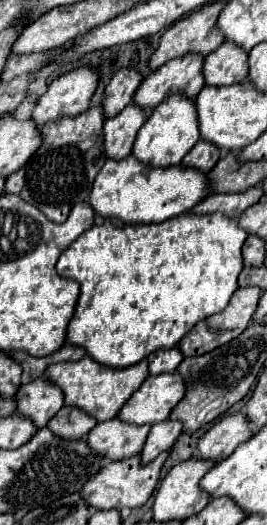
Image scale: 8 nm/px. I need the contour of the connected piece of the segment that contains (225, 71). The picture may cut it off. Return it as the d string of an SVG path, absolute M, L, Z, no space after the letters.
M224 42L218 50L204 58L204 82L208 86L230 86L246 78L248 54L232 42Z

